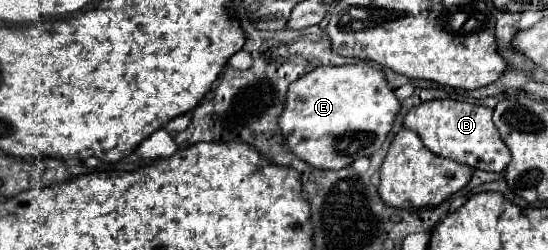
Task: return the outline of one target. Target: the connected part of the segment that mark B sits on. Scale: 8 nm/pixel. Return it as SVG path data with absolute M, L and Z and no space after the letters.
M433 99L411 109L405 117L405 127L419 133L425 147L437 155L443 155L459 163L467 163L473 169L503 171L511 161L511 151L499 137L491 117L491 107L469 105L455 99Z

